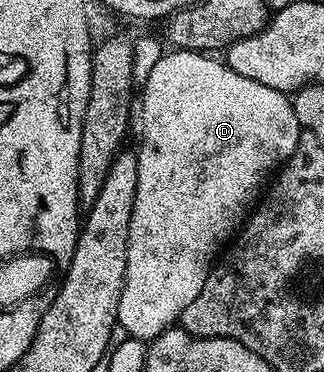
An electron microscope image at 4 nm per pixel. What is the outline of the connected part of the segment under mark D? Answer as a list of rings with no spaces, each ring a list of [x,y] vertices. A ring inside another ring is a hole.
[[[169,49],[160,57],[158,64],[154,64],[154,68],[150,68],[148,79],[142,84],[144,95],[141,98],[139,95],[138,98],[140,146],[138,145],[136,150],[138,192],[134,196],[134,212],[130,216],[126,280],[122,288],[122,300],[118,300],[118,316],[116,317],[119,329],[121,331],[124,329],[124,334],[129,339],[151,340],[157,338],[163,330],[173,329],[179,323],[182,312],[186,312],[186,307],[202,292],[208,274],[217,261],[222,247],[243,227],[250,211],[257,205],[262,194],[259,186],[263,187],[273,177],[274,172],[279,171],[280,167],[287,162],[302,133],[298,124],[298,116],[294,116],[291,101],[286,100],[286,96],[281,90],[266,88],[262,84],[258,84],[258,80],[246,80],[246,76],[238,76],[238,72],[234,72],[228,67],[227,61],[220,59],[219,62],[216,58],[219,57],[209,56],[198,50]]]

